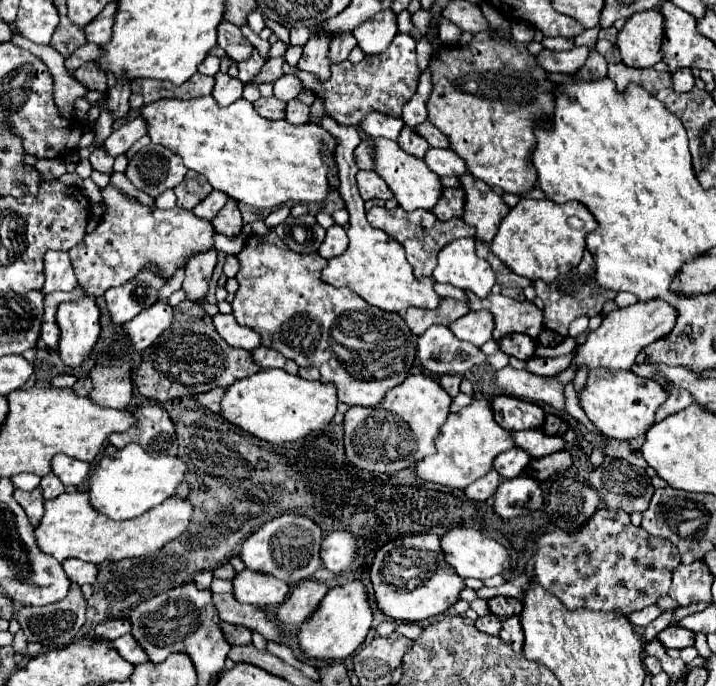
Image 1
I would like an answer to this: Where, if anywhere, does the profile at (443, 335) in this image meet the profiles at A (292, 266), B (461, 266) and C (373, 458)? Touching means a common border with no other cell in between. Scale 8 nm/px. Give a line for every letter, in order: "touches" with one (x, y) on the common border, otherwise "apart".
A: touches (415, 349)
B: apart
C: touches (429, 375)

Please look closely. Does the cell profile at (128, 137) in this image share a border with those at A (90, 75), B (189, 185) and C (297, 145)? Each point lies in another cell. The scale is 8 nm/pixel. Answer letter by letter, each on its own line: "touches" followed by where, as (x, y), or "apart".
A: apart
B: apart
C: touches (143, 123)

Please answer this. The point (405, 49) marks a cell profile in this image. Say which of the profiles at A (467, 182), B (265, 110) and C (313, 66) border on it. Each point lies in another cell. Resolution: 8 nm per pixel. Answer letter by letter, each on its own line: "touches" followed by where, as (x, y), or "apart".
A: apart
B: apart
C: touches (315, 77)

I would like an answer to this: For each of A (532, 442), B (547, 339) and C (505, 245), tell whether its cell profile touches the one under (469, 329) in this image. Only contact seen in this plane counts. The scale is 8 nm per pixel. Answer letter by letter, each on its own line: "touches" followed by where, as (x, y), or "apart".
A: apart
B: apart
C: apart

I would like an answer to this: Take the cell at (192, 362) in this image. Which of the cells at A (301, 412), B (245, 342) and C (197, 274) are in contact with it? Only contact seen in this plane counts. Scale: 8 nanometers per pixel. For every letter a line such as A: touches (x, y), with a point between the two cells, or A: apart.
A: touches (241, 378)
B: touches (224, 339)
C: touches (198, 305)

